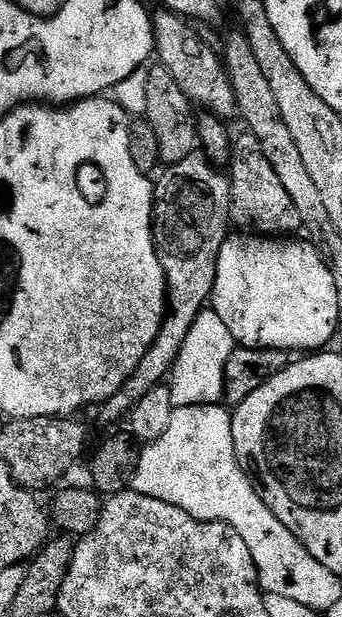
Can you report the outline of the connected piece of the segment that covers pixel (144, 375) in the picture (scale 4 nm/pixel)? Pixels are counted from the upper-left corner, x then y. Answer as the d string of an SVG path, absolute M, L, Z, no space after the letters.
M197 153L186 157L182 161L171 164L167 168L168 176L161 183L157 182L154 187L154 222L152 235L156 239L156 252L158 261L164 270L166 285L168 286L168 310L164 317L164 324L154 337L154 345L138 361L138 369L124 382L124 387L118 393L114 393L109 399L105 399L99 408L100 419L104 423L116 423L120 418L127 416L135 407L136 403L150 389L161 386L169 378L172 366L182 353L182 345L190 333L196 318L205 310L206 304L212 298L216 270L218 269L218 257L224 244L224 240L230 234L230 205L232 204L232 181L227 174L224 175L217 164L209 161L203 154Z

